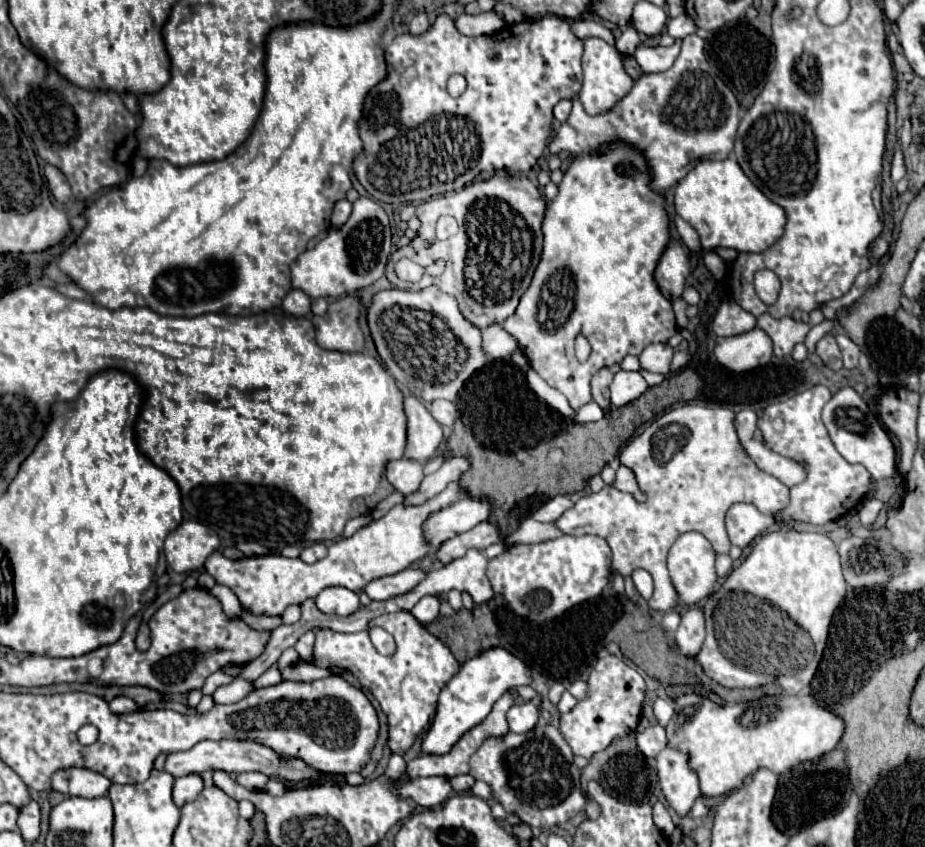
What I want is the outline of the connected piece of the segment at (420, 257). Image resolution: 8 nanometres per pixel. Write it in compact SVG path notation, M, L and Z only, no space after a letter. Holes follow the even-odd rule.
M494 175L488 181L468 183L460 191L446 192L422 201L416 209L416 217L422 221L418 239L410 247L402 247L392 253L386 275L400 289L424 289L428 285L438 285L442 291L454 295L460 303L462 315L480 329L492 323L502 323L508 319L524 291L528 289L532 275L542 257L542 219L546 211L546 201L538 187L518 175ZM440 215L452 215L460 229L456 237L446 241L434 239L434 227ZM400 257L408 257L414 263L426 267L434 259L446 259L446 271L440 277L424 275L418 283L408 283L398 279L394 265Z

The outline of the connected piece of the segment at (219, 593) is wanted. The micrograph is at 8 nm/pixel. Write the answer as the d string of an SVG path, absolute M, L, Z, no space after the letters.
M216 585L216 587L210 589L210 593L222 601L222 607L224 607L224 611L226 611L228 615L240 617L242 605L240 605L238 597L234 595L234 591L230 591L230 587L226 587L226 585Z

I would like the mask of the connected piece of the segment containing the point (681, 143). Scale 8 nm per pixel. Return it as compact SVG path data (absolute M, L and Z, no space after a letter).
M697 34L684 37L682 51L668 71L640 75L634 89L630 89L630 93L604 115L590 117L584 113L582 103L572 99L572 113L558 129L554 141L548 144L549 152L552 155L561 151L584 153L594 151L612 139L624 139L644 151L652 167L652 189L664 191L686 177L688 171L684 169L688 165L698 163L702 157L708 159L714 153L720 153L716 131L722 121L722 159L726 159L734 147L742 107L726 83L712 73L704 47L705 41Z

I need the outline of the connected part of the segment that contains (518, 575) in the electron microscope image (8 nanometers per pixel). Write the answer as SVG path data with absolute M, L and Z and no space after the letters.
M562 535L538 545L510 545L506 551L488 561L488 579L494 593L502 595L510 611L526 619L532 627L554 621L570 607L598 597L610 581L612 551L596 535Z

